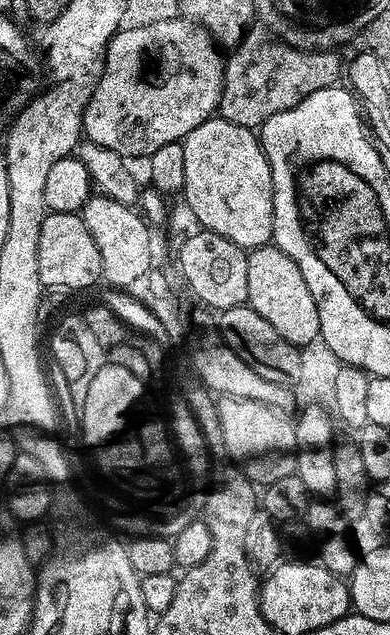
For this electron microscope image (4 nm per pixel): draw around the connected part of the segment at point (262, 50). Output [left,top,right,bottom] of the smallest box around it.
[219,26,342,129]

